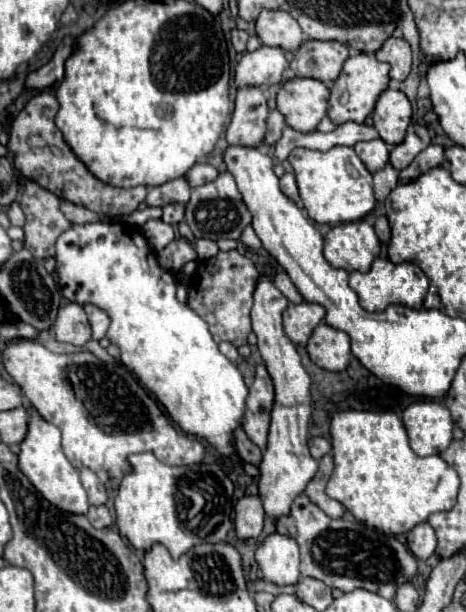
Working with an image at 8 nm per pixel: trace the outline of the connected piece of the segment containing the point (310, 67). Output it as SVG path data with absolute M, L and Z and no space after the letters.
M305 41L291 61L297 77L335 81L341 73L349 49L339 41Z

